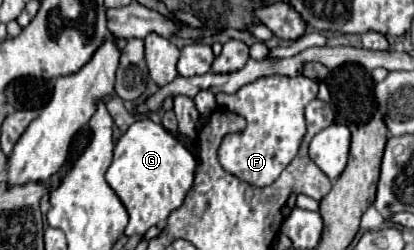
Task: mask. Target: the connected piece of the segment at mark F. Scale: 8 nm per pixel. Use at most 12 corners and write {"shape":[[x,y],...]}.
{"shape":[[261,77],[217,103],[247,127],[223,137],[225,171],[271,185],[305,135],[317,81]]}

